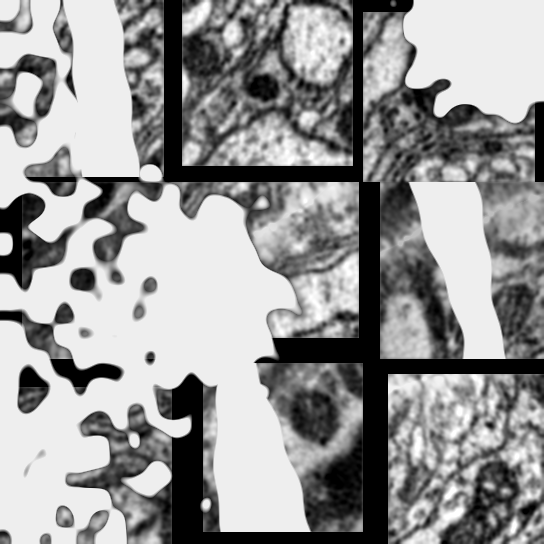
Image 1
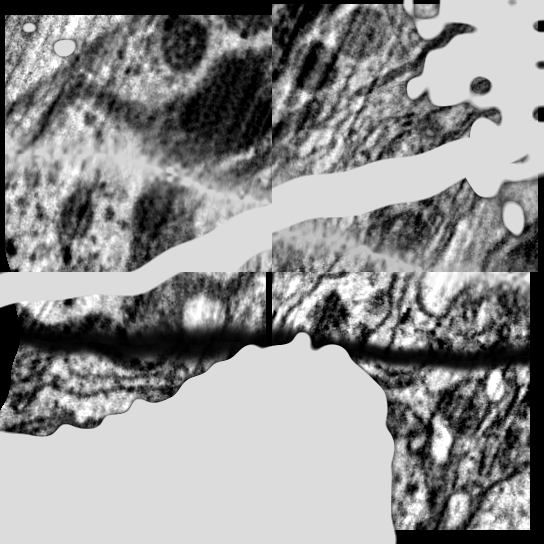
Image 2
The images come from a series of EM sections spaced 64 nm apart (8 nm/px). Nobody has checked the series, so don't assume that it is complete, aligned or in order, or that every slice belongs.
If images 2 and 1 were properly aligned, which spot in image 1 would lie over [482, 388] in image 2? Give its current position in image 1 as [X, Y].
[222, 35]

